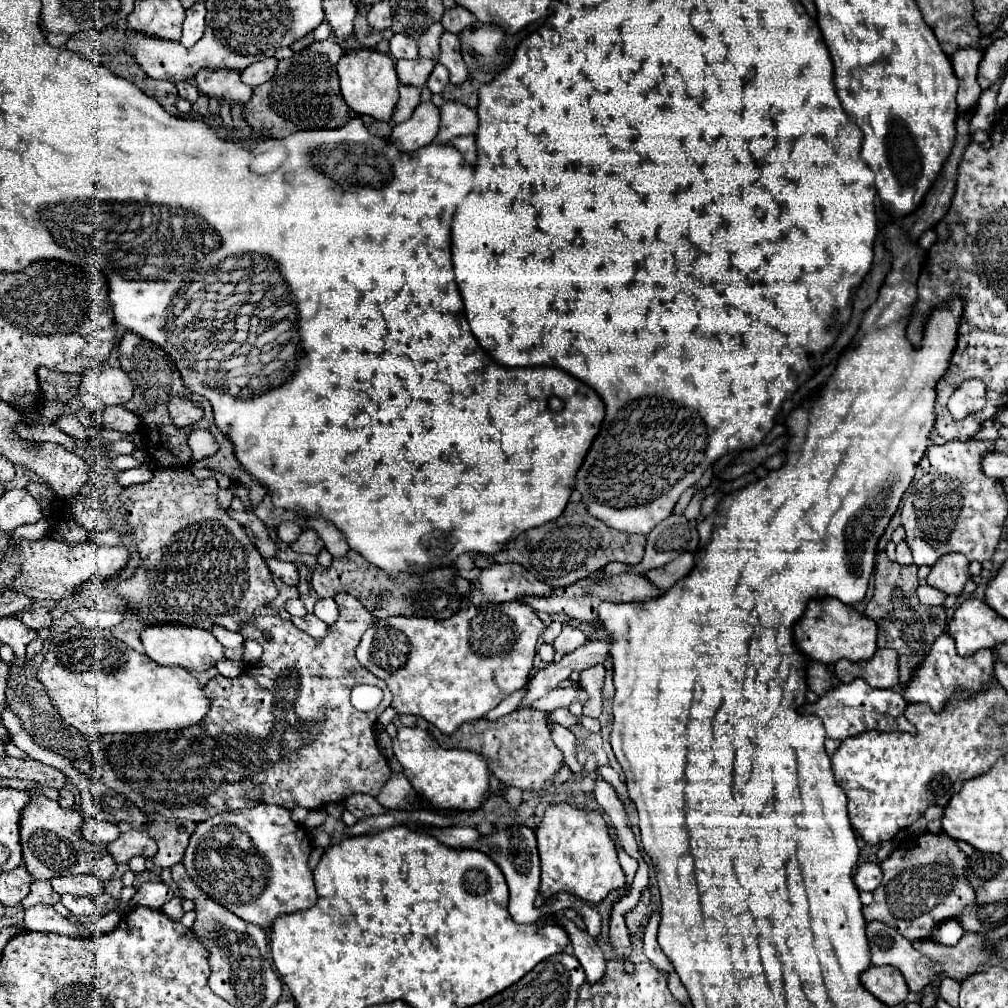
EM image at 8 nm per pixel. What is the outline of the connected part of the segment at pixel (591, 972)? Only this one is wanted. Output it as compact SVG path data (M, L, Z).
M564 915L554 917L554 921L558 925L564 927L564 931L570 937L570 943L574 947L574 957L580 961L580 965L586 971L586 979L588 983L596 983L602 979L604 971L606 971L606 959L598 947L598 943L582 929L578 929L570 919L566 919Z

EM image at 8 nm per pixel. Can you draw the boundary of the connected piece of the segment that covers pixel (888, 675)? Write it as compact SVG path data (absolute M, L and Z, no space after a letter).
M878 649L870 661L838 661L834 665L836 675L842 683L864 679L868 685L878 689L892 689L898 685L898 655L892 649Z

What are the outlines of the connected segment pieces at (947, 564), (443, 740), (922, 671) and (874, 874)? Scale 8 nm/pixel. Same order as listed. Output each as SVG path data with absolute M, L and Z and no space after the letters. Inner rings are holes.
M946 555L940 559L940 563L936 563L936 567L932 567L930 575L926 577L930 587L946 595L962 595L968 579L968 559L964 559L964 555Z
M518 709L506 717L500 717L496 721L488 721L488 719L476 719L470 721L468 725L462 727L462 731L458 731L456 735L442 735L434 725L430 725L430 733L434 735L434 739L450 749L450 747L464 747L470 751L476 751L478 755L482 755L490 767L490 771L504 783L510 787L520 787L520 789L538 789L538 777L540 779L548 779L554 769L560 767L560 751L552 741L552 735L546 727L546 715L540 711L532 711L532 709ZM522 753L528 753L528 761L522 767Z
M944 633L940 639L934 641L932 651L928 653L928 659L916 669L916 675L912 677L912 683L904 687L900 693L906 697L908 703L930 703L936 713L940 713L948 701L956 695L956 691L966 693L978 693L984 689L984 683L988 683L994 677L994 655L992 651L978 651L970 657L960 657L956 653L954 639Z
M862 863L856 869L854 883L860 891L874 891L882 883L882 871L876 863Z

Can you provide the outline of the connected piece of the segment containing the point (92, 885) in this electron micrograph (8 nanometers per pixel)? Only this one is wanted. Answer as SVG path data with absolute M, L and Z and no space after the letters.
M70 875L50 881L52 889L60 895L70 893L78 897L98 897L104 893L104 883L96 875Z

